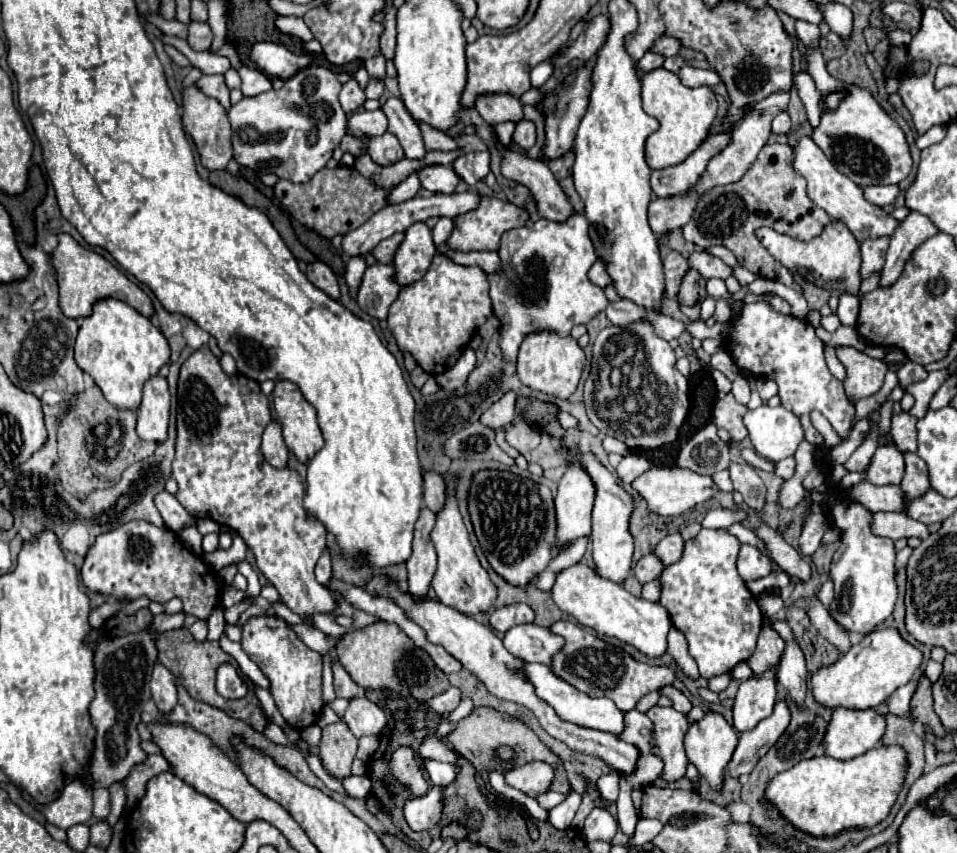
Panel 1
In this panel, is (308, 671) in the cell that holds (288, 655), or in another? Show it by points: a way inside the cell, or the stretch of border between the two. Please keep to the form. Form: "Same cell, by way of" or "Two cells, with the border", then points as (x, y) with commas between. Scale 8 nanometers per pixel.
Same cell, by way of (294, 669)

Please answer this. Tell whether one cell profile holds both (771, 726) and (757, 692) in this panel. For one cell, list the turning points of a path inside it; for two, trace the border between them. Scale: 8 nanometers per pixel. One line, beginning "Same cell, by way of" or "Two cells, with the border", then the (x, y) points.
Two cells, with the border (739, 734), (754, 729), (762, 719), (769, 717), (773, 713), (774, 705), (779, 698)

